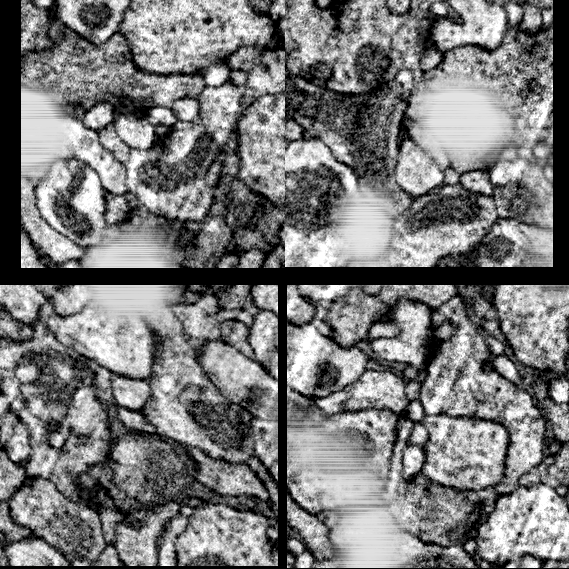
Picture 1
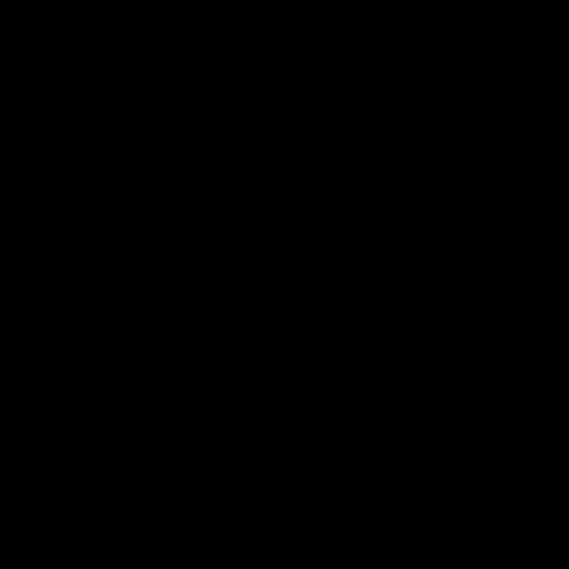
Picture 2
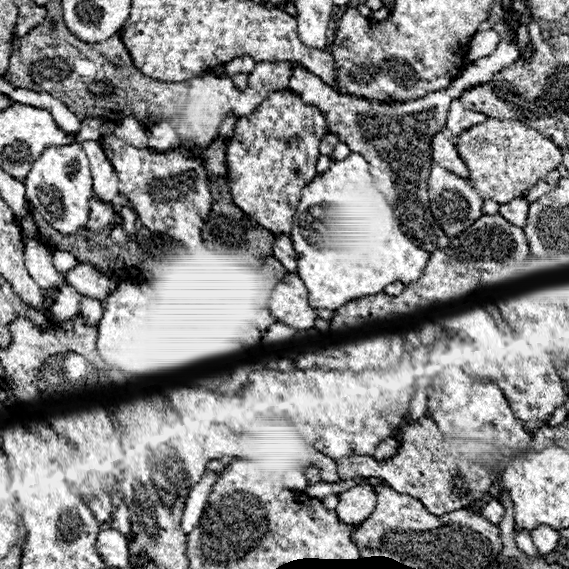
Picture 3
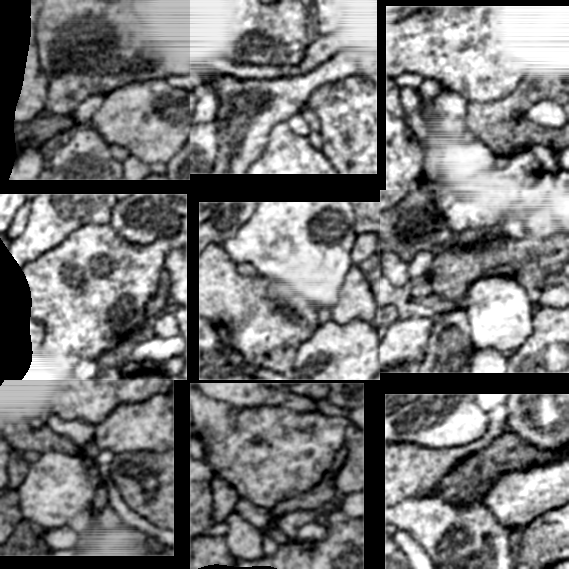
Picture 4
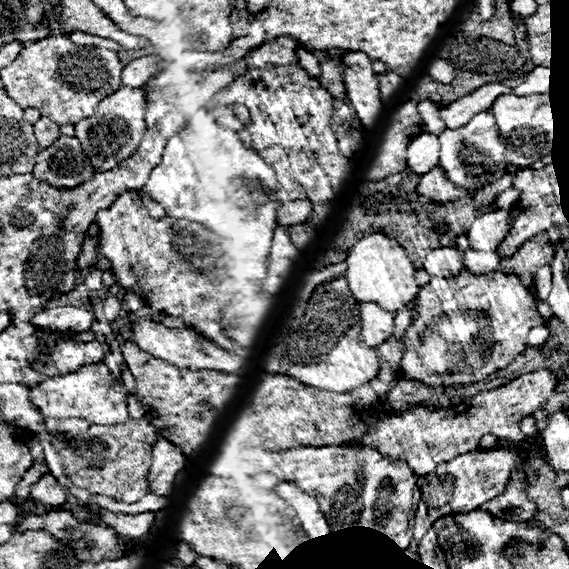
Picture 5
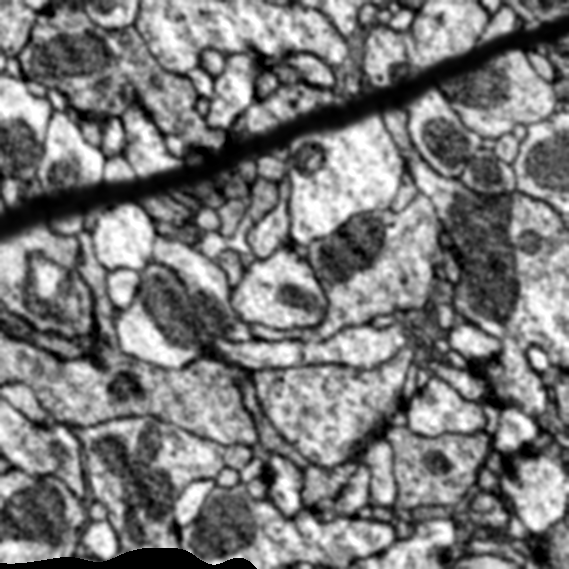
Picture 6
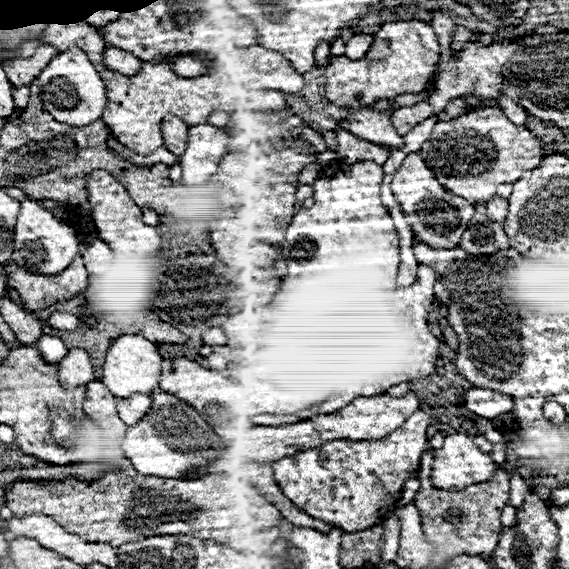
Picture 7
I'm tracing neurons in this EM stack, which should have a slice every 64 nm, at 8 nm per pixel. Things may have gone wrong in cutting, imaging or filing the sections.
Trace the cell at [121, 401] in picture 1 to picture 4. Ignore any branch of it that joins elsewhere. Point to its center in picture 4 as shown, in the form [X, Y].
[487, 367]

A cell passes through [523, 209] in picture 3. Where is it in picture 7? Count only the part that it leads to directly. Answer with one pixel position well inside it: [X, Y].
[498, 207]

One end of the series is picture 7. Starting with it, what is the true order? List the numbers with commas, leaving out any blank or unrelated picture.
7, 6, 5, 4, 3, 1

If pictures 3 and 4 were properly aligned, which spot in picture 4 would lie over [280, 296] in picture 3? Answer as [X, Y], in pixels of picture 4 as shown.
[362, 296]

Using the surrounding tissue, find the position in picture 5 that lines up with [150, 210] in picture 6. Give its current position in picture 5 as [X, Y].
[357, 236]

